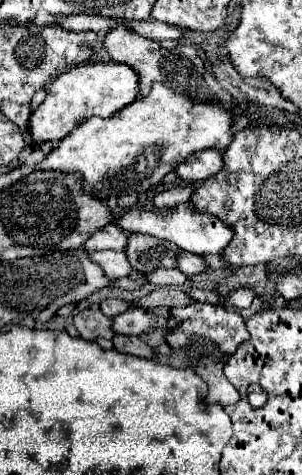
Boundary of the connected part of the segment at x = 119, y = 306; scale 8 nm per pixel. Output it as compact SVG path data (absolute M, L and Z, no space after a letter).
M107 298L107 300L101 302L101 312L103 312L105 316L109 316L109 318L125 312L127 308L129 308L129 304L123 302L123 300L119 300L119 298Z

